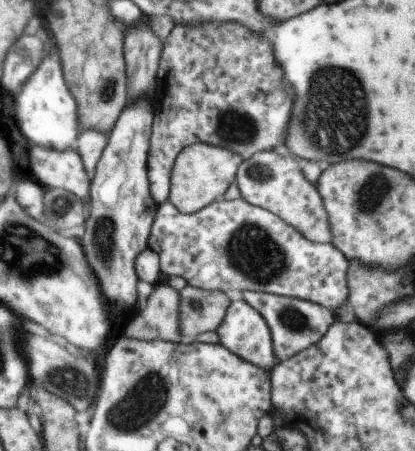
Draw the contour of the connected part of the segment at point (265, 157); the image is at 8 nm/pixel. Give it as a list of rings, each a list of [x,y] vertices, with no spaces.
[[[259,151],[238,166],[234,184],[245,202],[278,215],[312,243],[329,243],[332,234],[322,197],[304,174],[299,172],[292,155],[280,156],[273,151]]]

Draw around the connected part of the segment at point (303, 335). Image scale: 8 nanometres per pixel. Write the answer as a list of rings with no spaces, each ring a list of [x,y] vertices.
[[[261,291],[241,292],[235,297],[250,304],[267,322],[273,336],[273,351],[277,361],[284,361],[321,340],[335,321],[333,312],[320,304]]]

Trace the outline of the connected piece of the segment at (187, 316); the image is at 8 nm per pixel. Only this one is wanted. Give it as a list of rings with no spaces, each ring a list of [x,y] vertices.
[[[185,285],[178,291],[178,329],[180,336],[191,339],[201,332],[217,330],[225,318],[229,300],[224,292]]]

